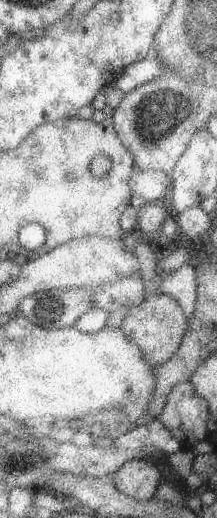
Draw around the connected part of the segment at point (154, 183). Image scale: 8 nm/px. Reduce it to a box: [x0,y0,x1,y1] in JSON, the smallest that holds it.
[130,170,172,202]

